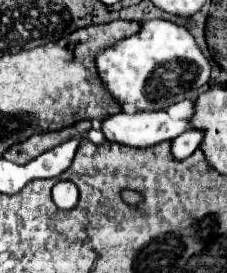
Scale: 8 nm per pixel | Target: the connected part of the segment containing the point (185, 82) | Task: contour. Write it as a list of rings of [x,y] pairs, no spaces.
[[[147,20],[137,34],[101,52],[97,70],[117,102],[135,104],[139,110],[153,110],[159,100],[185,96],[205,86],[211,78],[211,62],[197,46],[193,34],[169,20]]]

